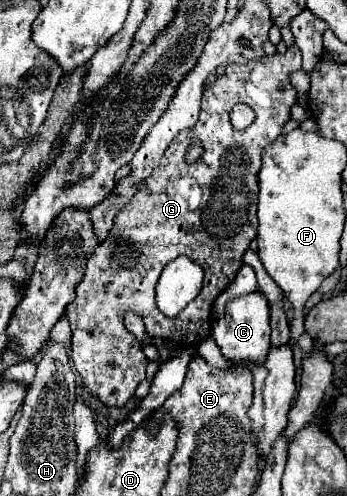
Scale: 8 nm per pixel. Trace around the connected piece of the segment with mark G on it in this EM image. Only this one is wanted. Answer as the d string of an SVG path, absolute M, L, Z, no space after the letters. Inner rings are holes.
M290 45L286 53L276 53L272 57L262 57L260 61L248 61L244 65L228 65L222 75L216 77L214 83L204 85L202 93L202 107L200 119L192 131L182 131L174 137L170 147L166 149L156 173L142 181L138 193L122 207L122 211L114 217L114 227L108 233L108 239L102 241L92 257L88 259L84 279L76 289L76 299L66 307L66 315L72 325L72 361L82 375L88 391L96 393L100 401L106 405L124 407L124 403L134 395L138 383L146 377L148 359L142 353L142 343L126 331L122 315L124 311L132 309L138 311L140 317L166 317L156 305L156 281L168 265L168 261L176 259L178 255L190 257L198 263L206 277L202 291L190 303L194 309L184 309L176 317L168 319L152 319L152 331L158 331L160 337L176 337L176 341L186 341L186 345L196 345L202 339L210 337L210 307L212 301L220 291L224 291L236 277L238 269L242 267L242 255L248 251L252 239L256 237L256 205L258 205L258 171L262 151L282 133L282 127L290 121L290 107L296 103L296 89L290 83L290 75L302 67L302 55L296 45ZM236 103L246 103L254 113L256 119L244 131L236 131L230 123L230 111ZM198 137L204 143L204 155L198 163L188 165L184 161L184 153L188 149L188 139ZM230 197L230 207L222 203Z

